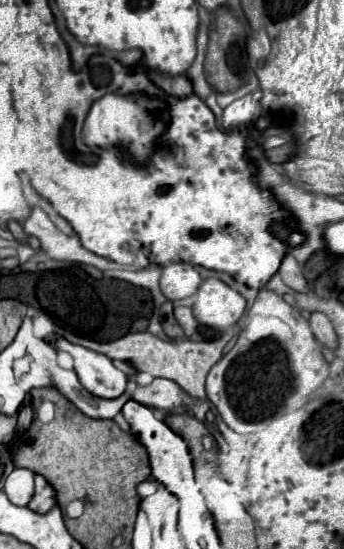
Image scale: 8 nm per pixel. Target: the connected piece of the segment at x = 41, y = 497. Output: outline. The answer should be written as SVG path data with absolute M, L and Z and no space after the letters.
M35 475L35 495L29 503L29 507L37 513L45 513L55 505L55 491L53 487L49 487L49 483L45 483L45 479L41 479L41 475Z

